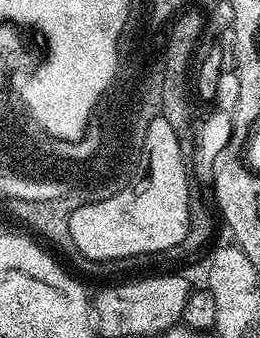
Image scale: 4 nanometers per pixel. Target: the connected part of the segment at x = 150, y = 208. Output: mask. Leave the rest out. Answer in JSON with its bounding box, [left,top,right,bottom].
[71,122,191,262]

